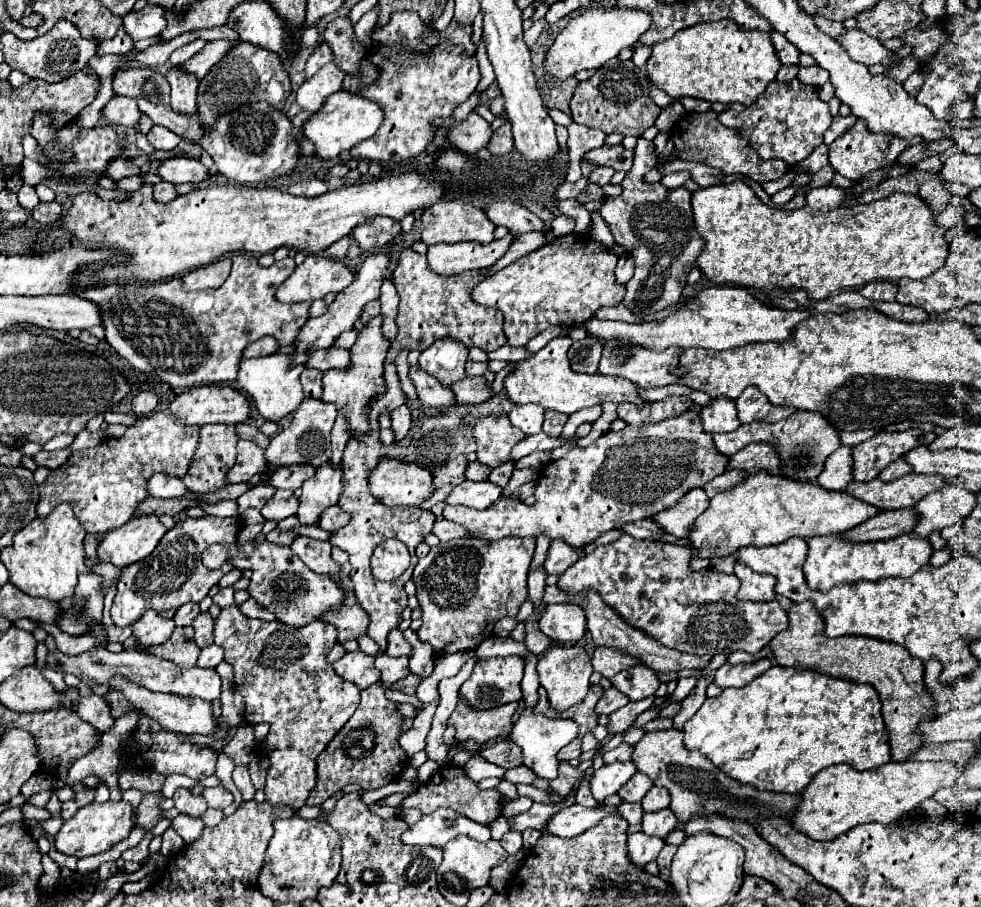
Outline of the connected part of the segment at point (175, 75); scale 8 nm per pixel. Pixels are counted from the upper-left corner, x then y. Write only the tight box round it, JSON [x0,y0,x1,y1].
[166,66,198,114]

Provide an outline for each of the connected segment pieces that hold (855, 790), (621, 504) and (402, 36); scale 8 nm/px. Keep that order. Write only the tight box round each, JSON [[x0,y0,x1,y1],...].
[[790,762,960,840],[444,412,728,546],[350,12,480,162]]

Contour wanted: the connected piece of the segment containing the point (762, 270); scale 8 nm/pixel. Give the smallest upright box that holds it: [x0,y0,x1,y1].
[690,180,948,300]

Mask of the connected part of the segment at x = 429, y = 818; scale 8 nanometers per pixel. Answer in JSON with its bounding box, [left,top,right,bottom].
[400,808,490,848]

